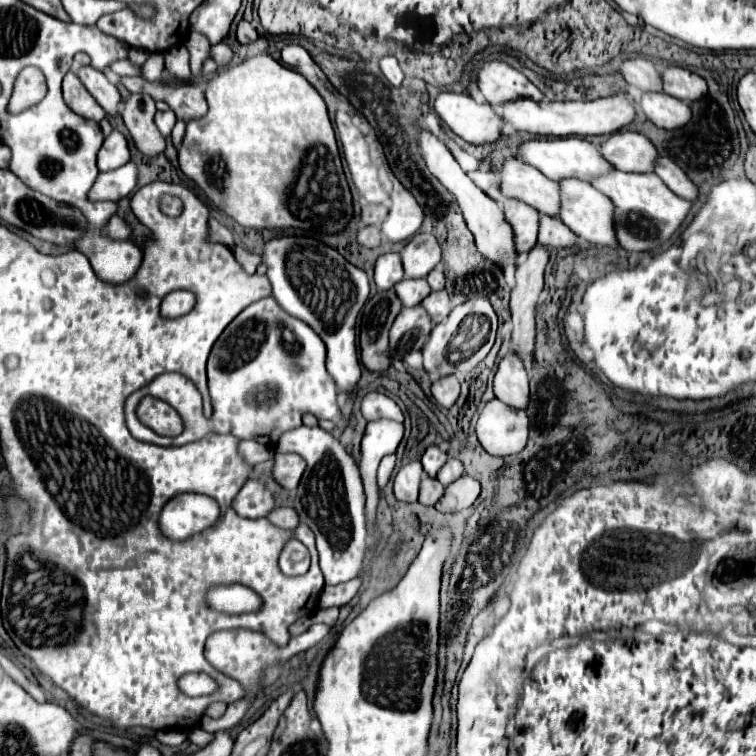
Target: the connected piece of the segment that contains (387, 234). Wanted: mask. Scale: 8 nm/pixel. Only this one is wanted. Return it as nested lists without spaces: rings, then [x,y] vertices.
[[[394,179],[390,199],[392,199],[390,213],[380,227],[382,235],[384,235],[384,239],[388,239],[392,243],[406,241],[412,235],[416,235],[416,231],[420,229],[424,211],[420,209],[420,205],[412,197],[412,193],[400,185],[398,179]]]

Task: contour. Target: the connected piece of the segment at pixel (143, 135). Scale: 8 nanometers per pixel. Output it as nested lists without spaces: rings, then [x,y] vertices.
[[[130,93],[130,97],[124,103],[122,119],[136,147],[148,157],[162,153],[166,147],[166,141],[154,123],[154,115],[156,115],[156,103],[150,95]]]

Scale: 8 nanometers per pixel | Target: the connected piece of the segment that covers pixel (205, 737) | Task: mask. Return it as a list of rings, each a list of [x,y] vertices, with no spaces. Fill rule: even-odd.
[[[201,728],[194,729],[189,736],[190,742],[195,745],[207,745],[212,739],[214,739],[214,734],[208,733]]]

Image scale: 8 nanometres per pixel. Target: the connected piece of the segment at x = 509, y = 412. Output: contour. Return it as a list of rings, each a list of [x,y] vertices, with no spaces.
[[[494,397],[478,417],[476,435],[490,455],[506,457],[520,453],[528,439],[528,417],[522,409],[514,409]]]

